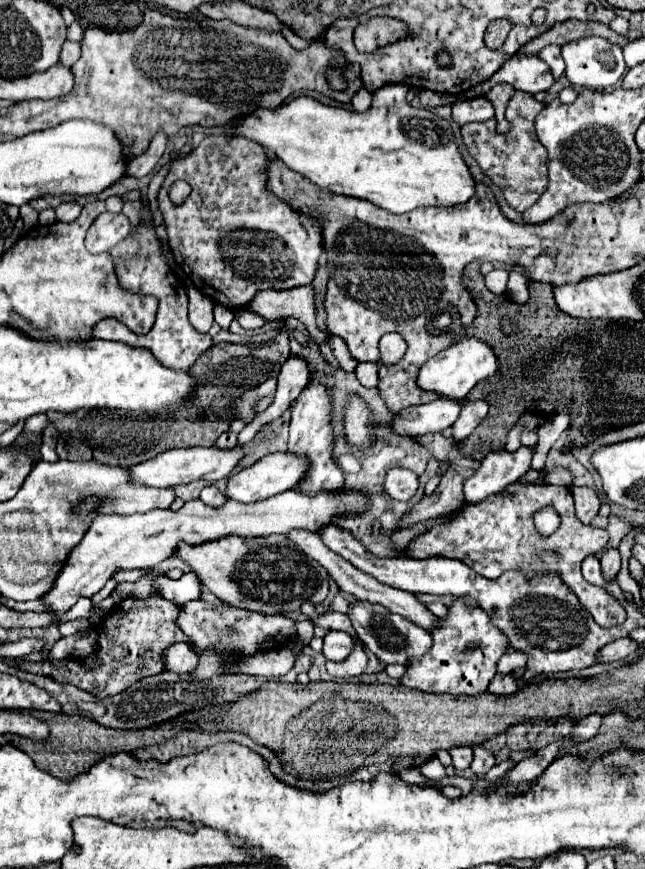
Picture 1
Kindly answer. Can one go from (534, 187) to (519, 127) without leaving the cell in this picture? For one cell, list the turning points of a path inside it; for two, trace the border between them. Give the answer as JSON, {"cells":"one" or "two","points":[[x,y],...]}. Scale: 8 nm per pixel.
{"cells":"one","points":[[520,178],[520,148]]}

